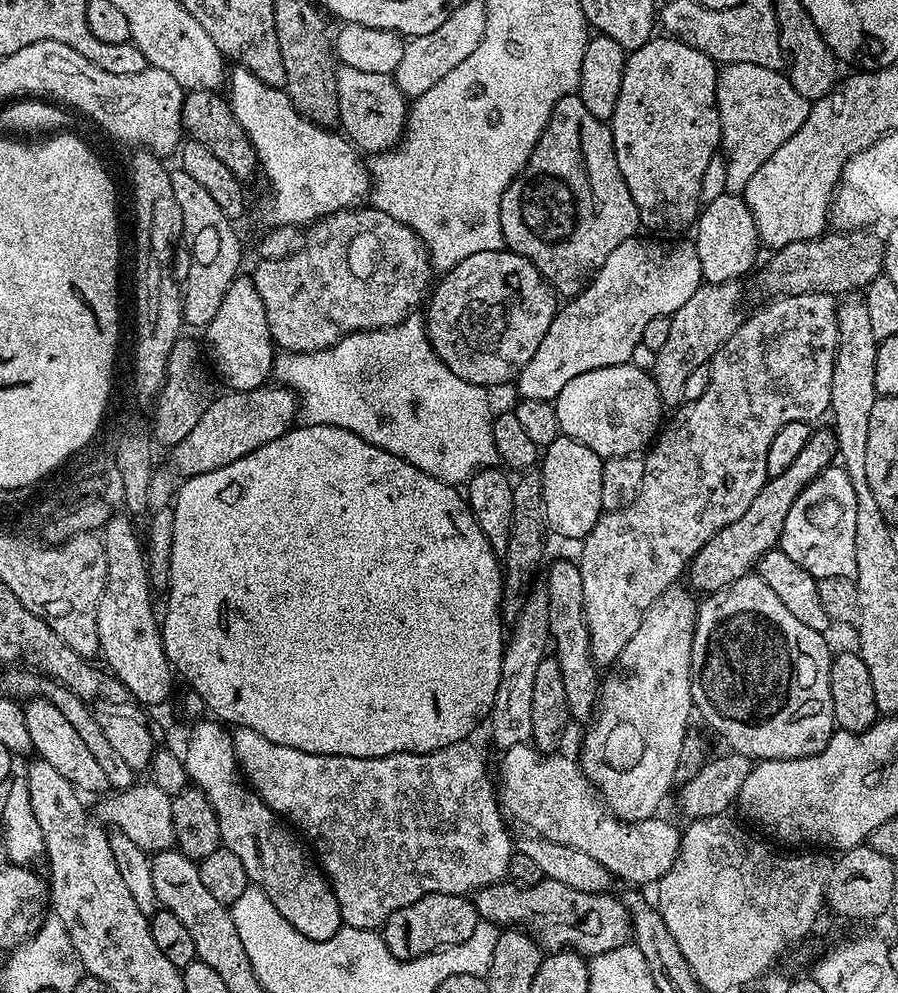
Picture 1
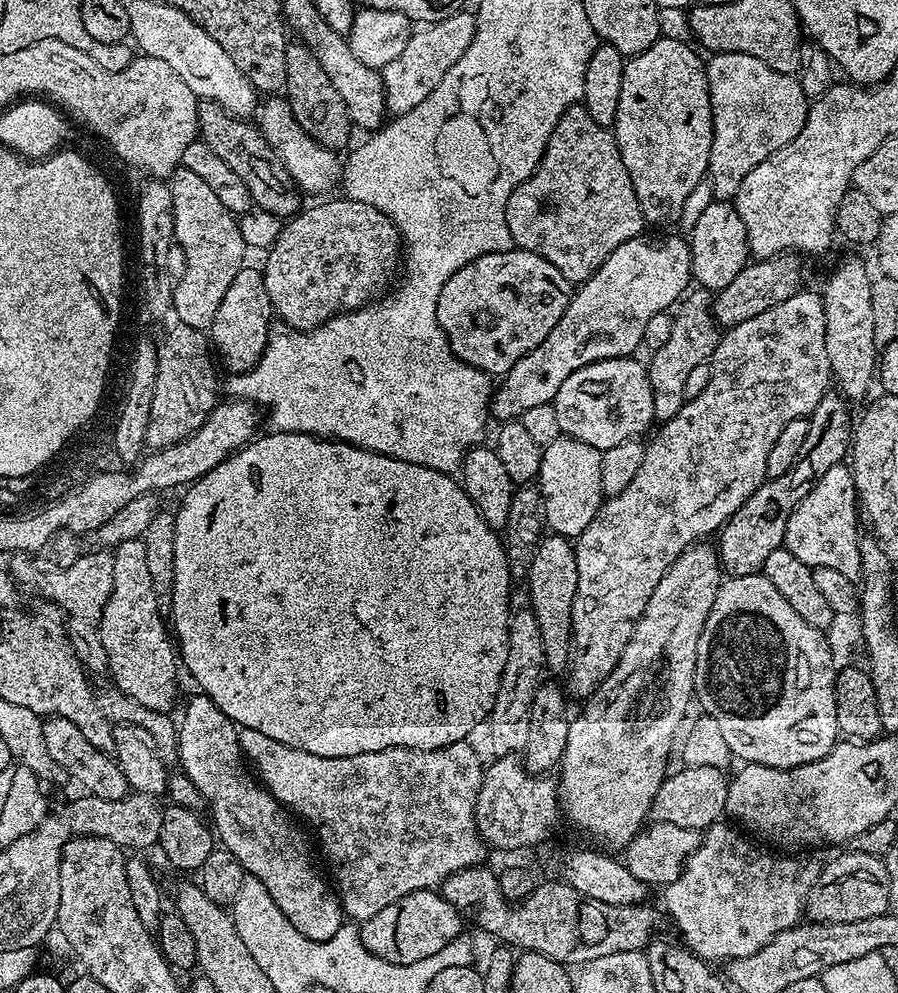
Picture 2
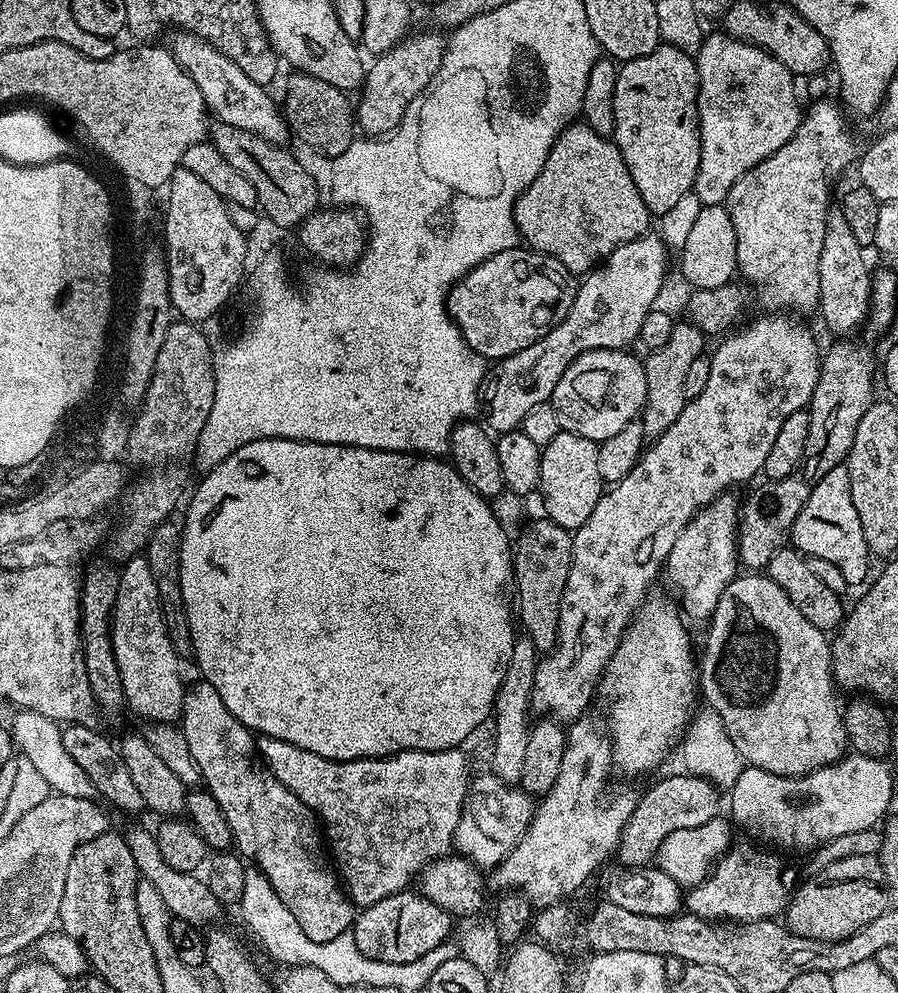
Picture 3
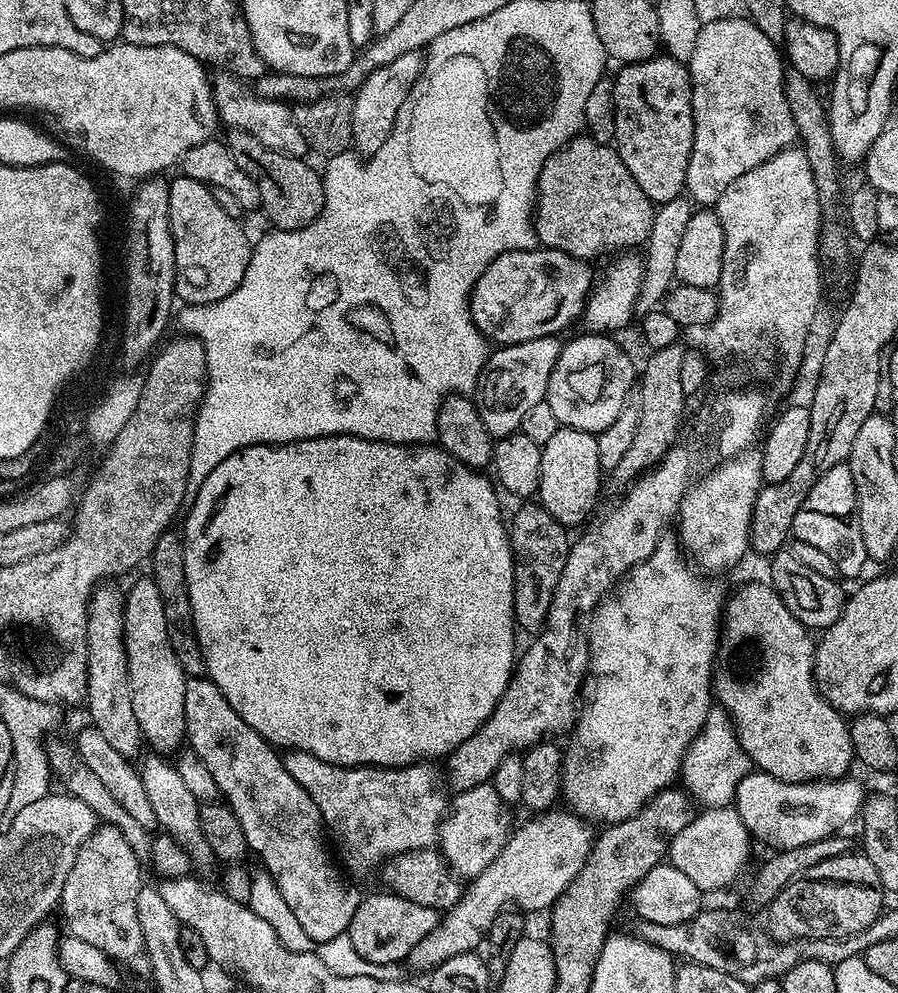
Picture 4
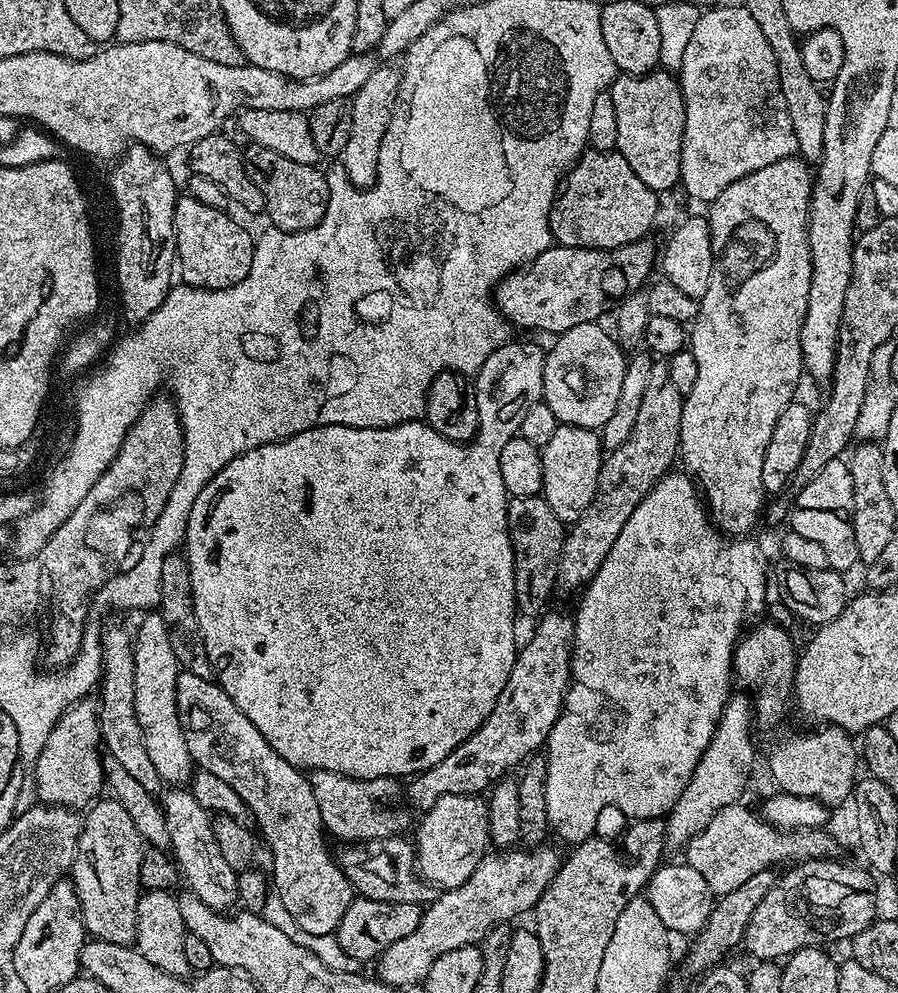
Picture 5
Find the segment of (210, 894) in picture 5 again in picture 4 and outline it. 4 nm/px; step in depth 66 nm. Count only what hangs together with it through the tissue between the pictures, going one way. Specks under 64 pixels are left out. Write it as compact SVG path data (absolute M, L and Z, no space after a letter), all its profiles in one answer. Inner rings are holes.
M148 754L148 757L146 756L139 761L138 767L142 786L146 786L146 795L149 798L150 806L154 809L157 825L181 844L186 850L186 854L190 854L192 863L197 869L210 867L211 864L214 864L214 857L210 850L210 842L206 842L202 830L202 822L200 821L201 801L196 800L194 794L190 794L190 789L182 783L182 777L178 774L175 763L168 761L167 764L164 761L167 759L160 754Z

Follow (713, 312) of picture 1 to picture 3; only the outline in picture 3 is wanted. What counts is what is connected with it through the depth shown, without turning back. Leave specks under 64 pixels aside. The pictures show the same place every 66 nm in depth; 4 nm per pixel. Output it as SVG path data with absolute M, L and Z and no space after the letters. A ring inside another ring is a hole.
M676 322L670 330L670 342L666 342L666 346L651 349L648 355L643 357L646 402L642 423L645 437L655 438L662 435L666 430L670 430L670 425L677 420L678 414L682 414L686 403L686 373L694 363L694 358L698 358L705 351L704 343L706 343L704 333L698 331L695 326L687 322L681 324Z

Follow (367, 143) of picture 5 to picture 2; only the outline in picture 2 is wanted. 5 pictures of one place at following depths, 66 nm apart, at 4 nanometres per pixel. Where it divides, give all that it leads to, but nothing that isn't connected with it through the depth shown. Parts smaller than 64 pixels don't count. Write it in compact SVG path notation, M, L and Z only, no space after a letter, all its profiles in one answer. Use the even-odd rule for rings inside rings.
M457 10L452 15L447 16L445 20L438 20L413 31L410 42L406 42L406 47L402 49L402 54L394 58L382 70L384 77L384 106L393 117L406 114L414 106L419 106L434 94L434 86L446 78L446 70L462 58L466 52L466 46L474 38L476 29L476 18L471 11Z

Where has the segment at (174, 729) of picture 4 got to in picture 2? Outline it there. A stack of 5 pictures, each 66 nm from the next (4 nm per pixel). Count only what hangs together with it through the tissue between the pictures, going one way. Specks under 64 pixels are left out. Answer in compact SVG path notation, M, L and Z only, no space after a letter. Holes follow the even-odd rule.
M143 539L122 542L112 552L114 558L114 590L110 590L110 602L106 602L106 610L102 610L102 626L100 633L102 634L102 646L106 646L106 658L108 659L107 675L112 676L111 683L115 687L120 688L130 698L134 698L134 702L142 702L142 706L146 706L150 710L158 710L159 712L171 713L172 703L176 700L176 664L178 668L178 648L174 643L173 637L170 635L169 625L160 617L161 597L156 595L154 590L154 582L150 582L150 569L146 567L146 546Z

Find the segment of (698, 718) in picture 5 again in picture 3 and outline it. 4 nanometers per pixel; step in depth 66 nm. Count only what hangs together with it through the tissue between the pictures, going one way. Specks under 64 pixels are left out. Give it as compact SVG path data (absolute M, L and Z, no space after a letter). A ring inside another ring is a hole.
M654 596L636 609L606 673L606 684L612 687L606 719L612 737L612 758L615 767L628 776L654 771L674 752L698 708L698 660L694 652L692 656L689 625L673 601L672 605Z

